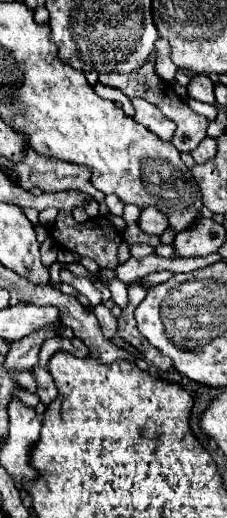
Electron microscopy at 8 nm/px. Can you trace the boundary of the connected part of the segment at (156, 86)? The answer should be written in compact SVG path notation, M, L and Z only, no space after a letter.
M154 49L154 51L152 51L152 57L148 57L148 65L142 65L140 69L134 69L132 73L102 73L98 79L100 79L104 85L114 85L116 89L124 91L124 95L130 97L130 99L142 97L142 99L150 101L152 105L156 105L168 119L172 119L172 121L178 125L176 135L174 135L174 139L172 139L172 143L176 145L176 149L190 153L190 151L196 149L198 143L206 137L206 117L194 113L194 111L174 93L172 85L166 83L166 81L162 81L162 79L158 77L156 71L154 71L156 53L158 53L158 51Z

